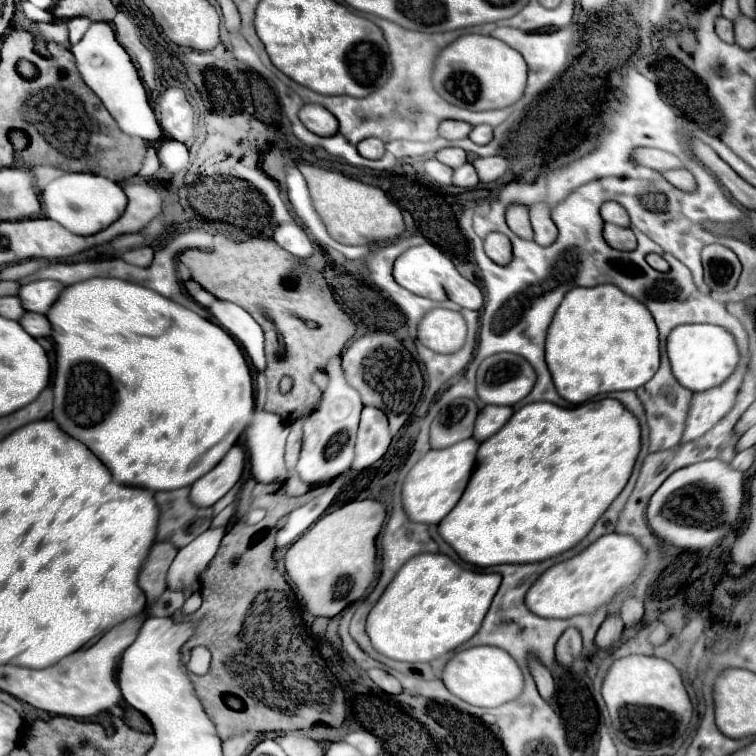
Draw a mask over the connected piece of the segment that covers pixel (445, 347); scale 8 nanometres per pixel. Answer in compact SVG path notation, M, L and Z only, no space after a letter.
M436 308L418 324L418 340L440 354L458 352L466 342L466 334L466 320L456 310Z

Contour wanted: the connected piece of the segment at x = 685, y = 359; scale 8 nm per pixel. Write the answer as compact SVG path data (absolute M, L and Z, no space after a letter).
M684 324L674 328L668 336L666 350L676 380L692 392L704 392L708 388L720 386L740 362L740 352L734 336L726 328L714 324Z

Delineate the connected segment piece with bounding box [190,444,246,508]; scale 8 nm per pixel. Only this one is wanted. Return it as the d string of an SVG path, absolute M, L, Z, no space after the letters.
M232 446L232 450L222 458L222 462L196 480L196 484L190 488L190 500L196 506L214 506L228 490L234 488L234 484L240 480L244 472L244 460L246 452L242 446Z

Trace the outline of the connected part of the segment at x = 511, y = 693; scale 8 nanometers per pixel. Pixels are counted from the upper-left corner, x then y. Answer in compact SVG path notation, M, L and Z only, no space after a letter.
M474 646L458 652L444 668L442 676L446 688L472 706L496 708L516 700L524 690L524 674L518 662L502 648L496 646Z

